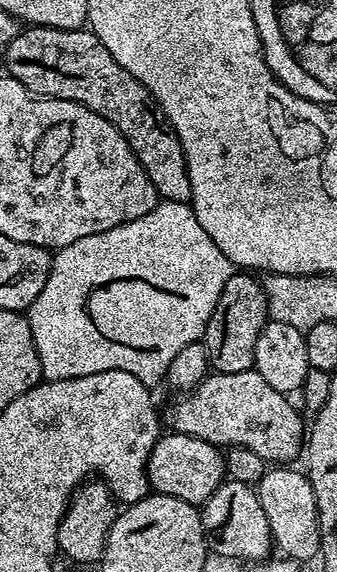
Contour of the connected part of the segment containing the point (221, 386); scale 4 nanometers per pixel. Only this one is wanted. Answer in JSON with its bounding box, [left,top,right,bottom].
[166,368,305,463]

